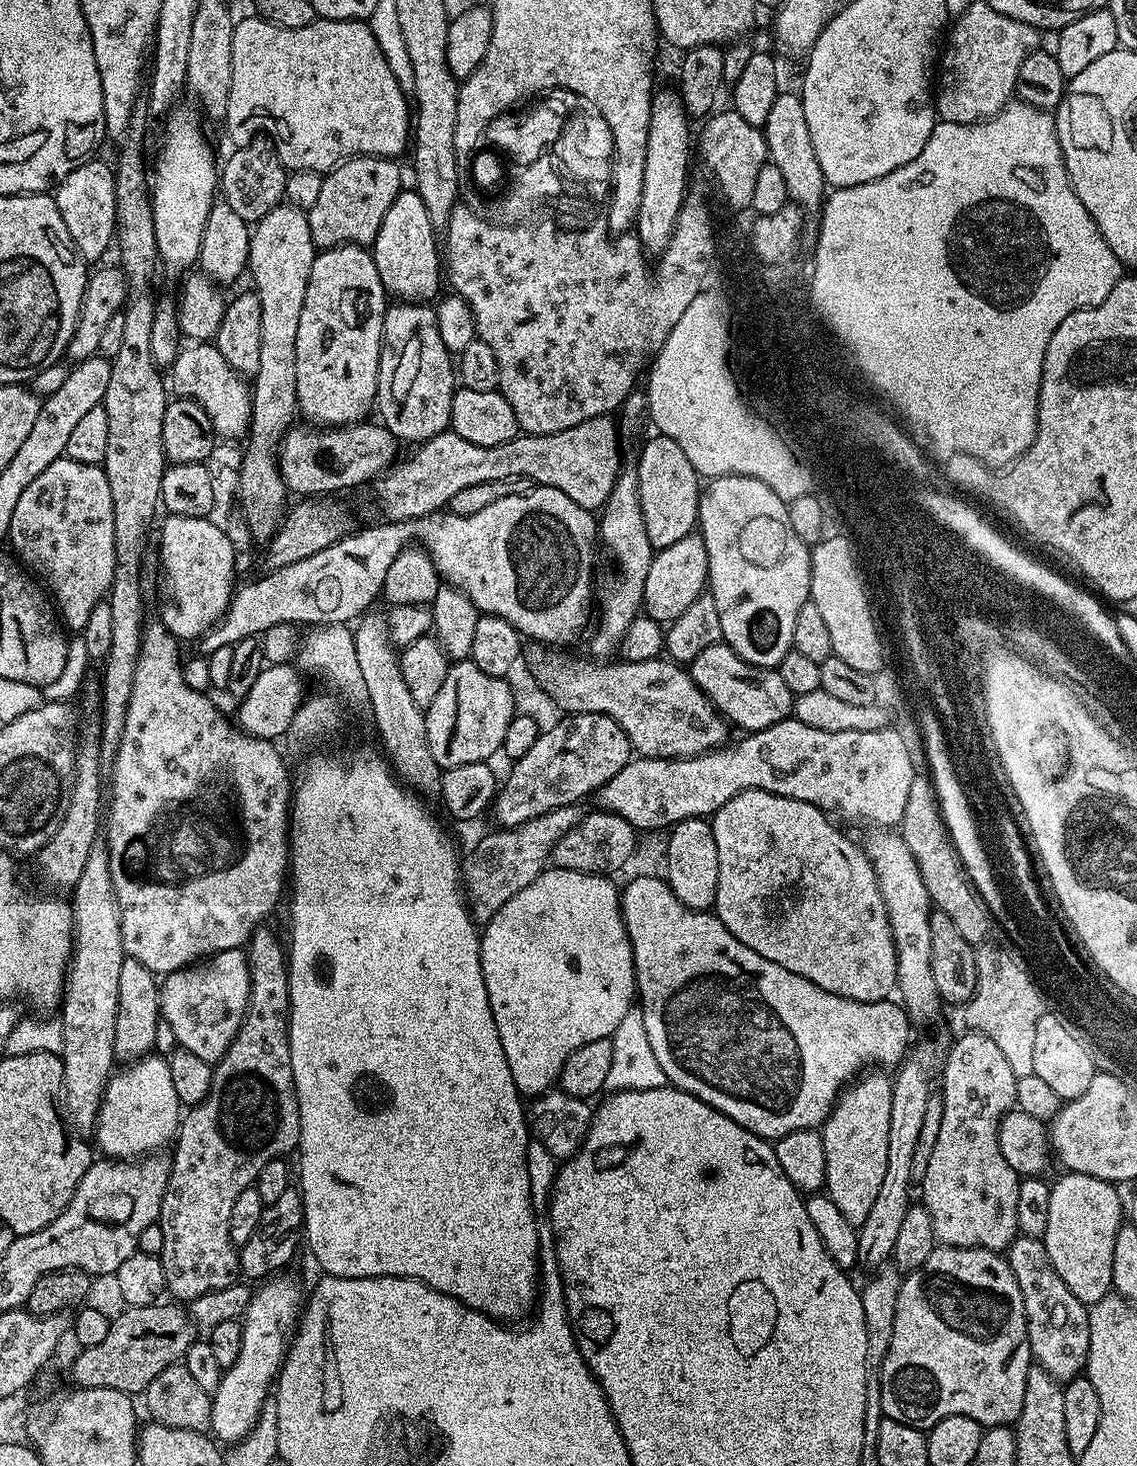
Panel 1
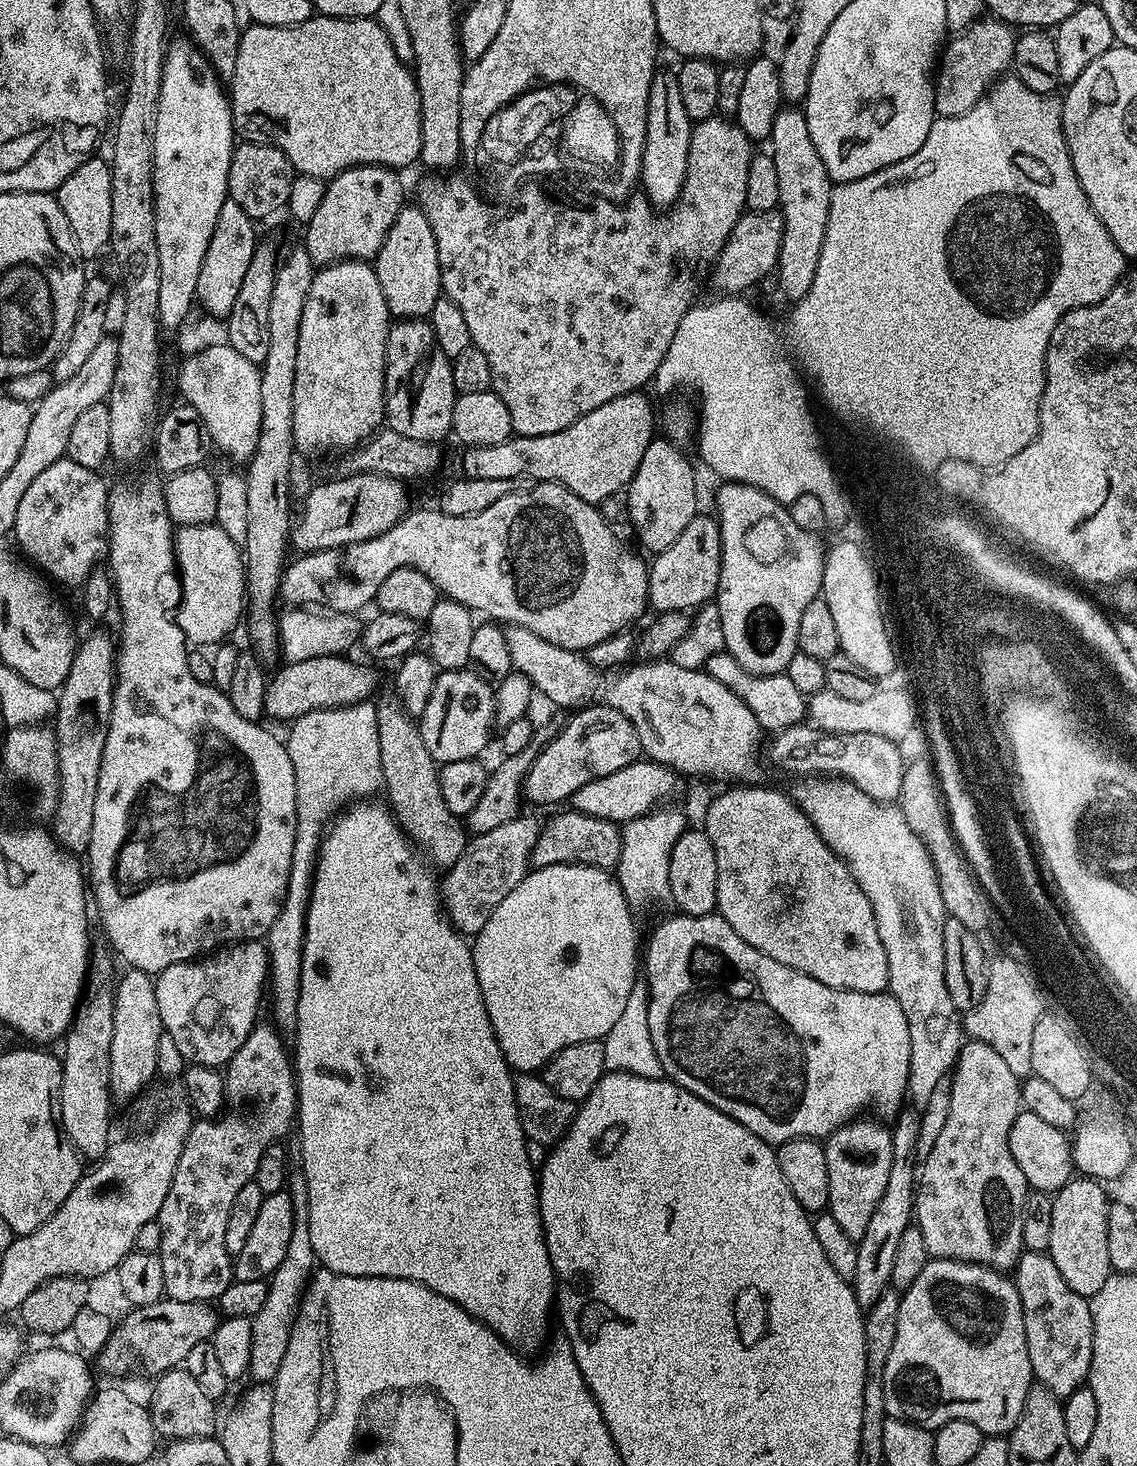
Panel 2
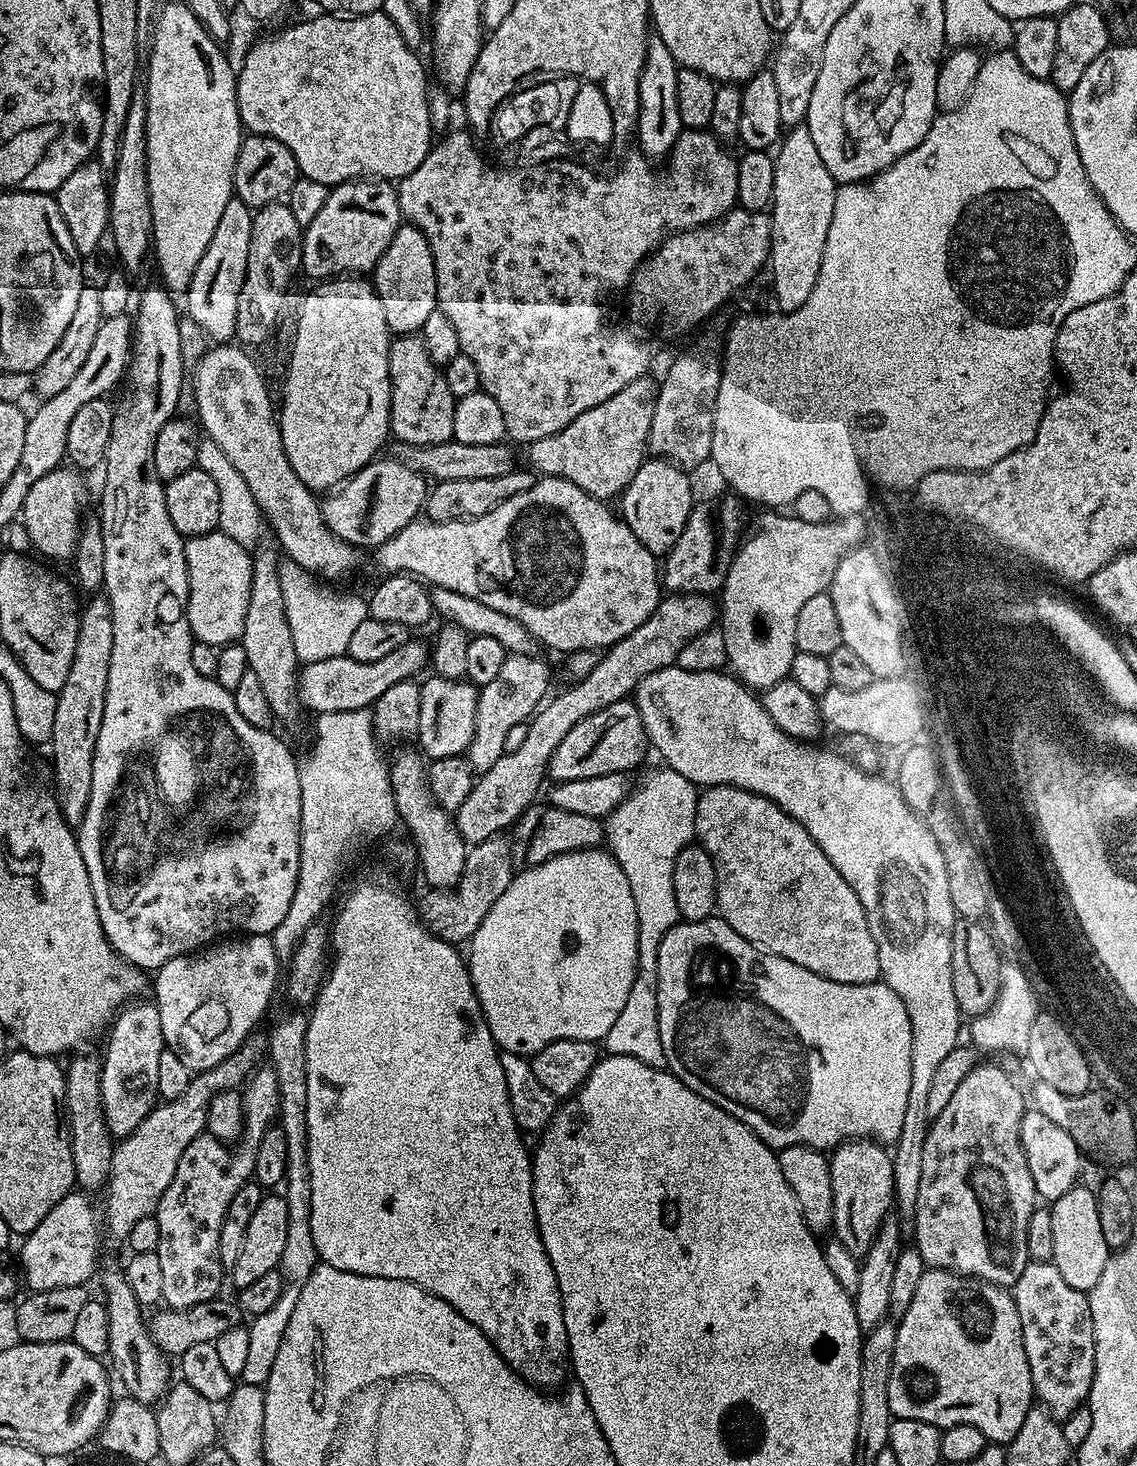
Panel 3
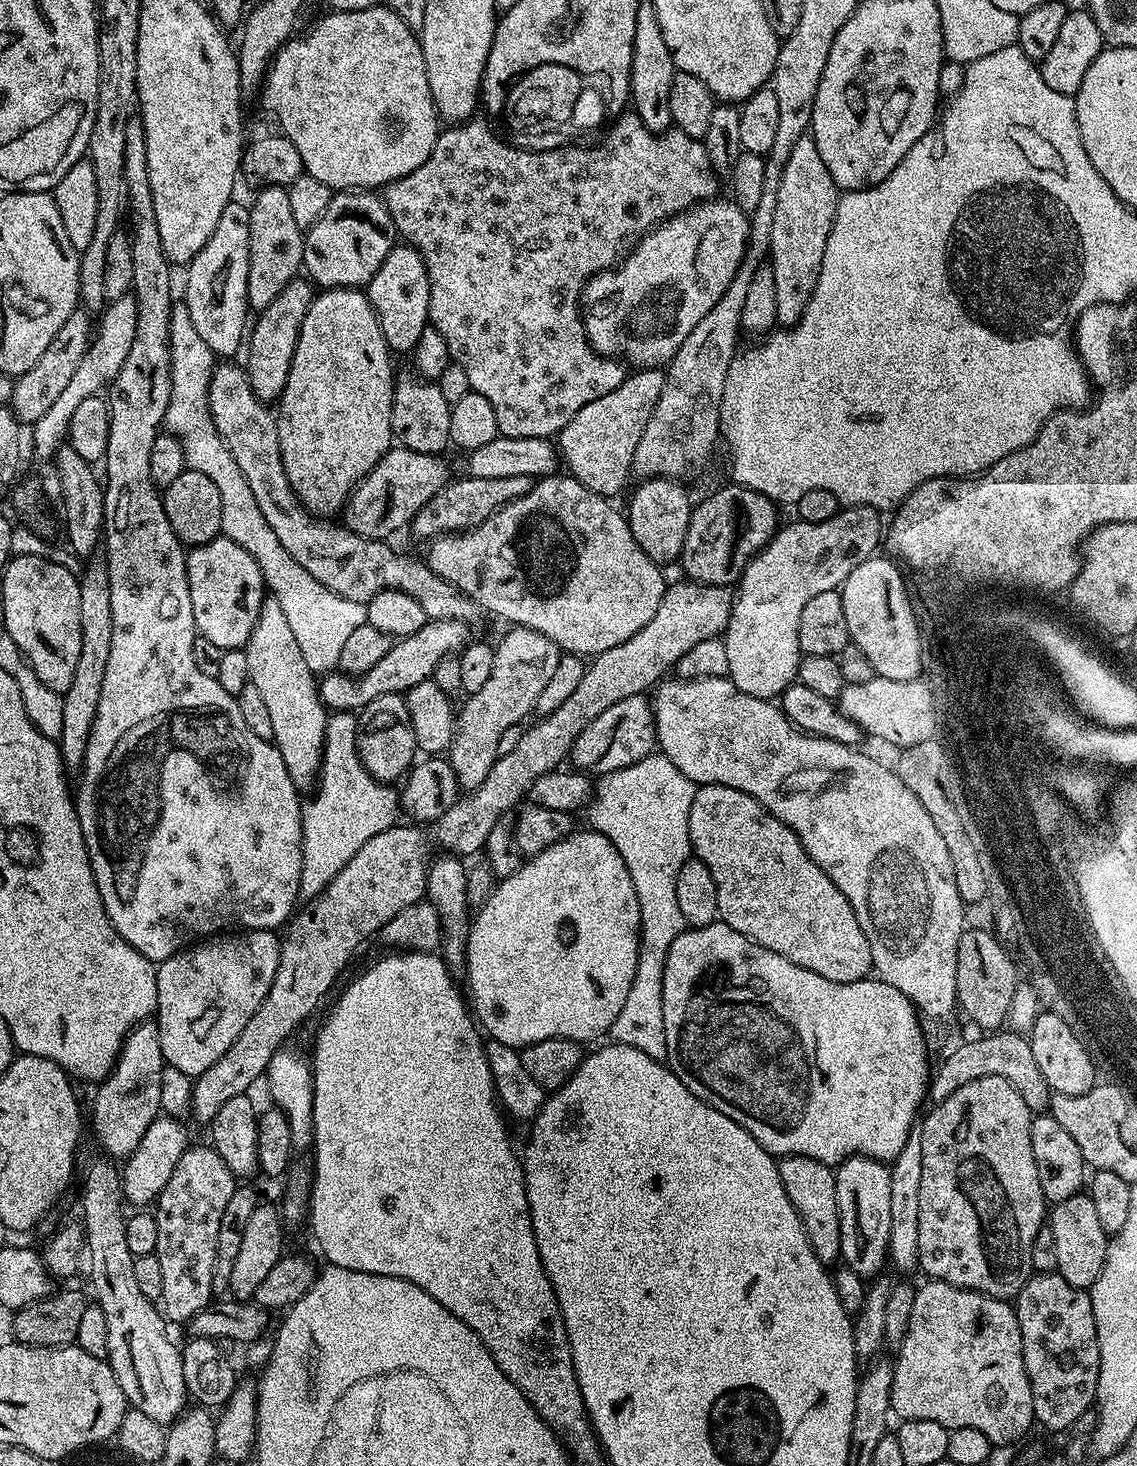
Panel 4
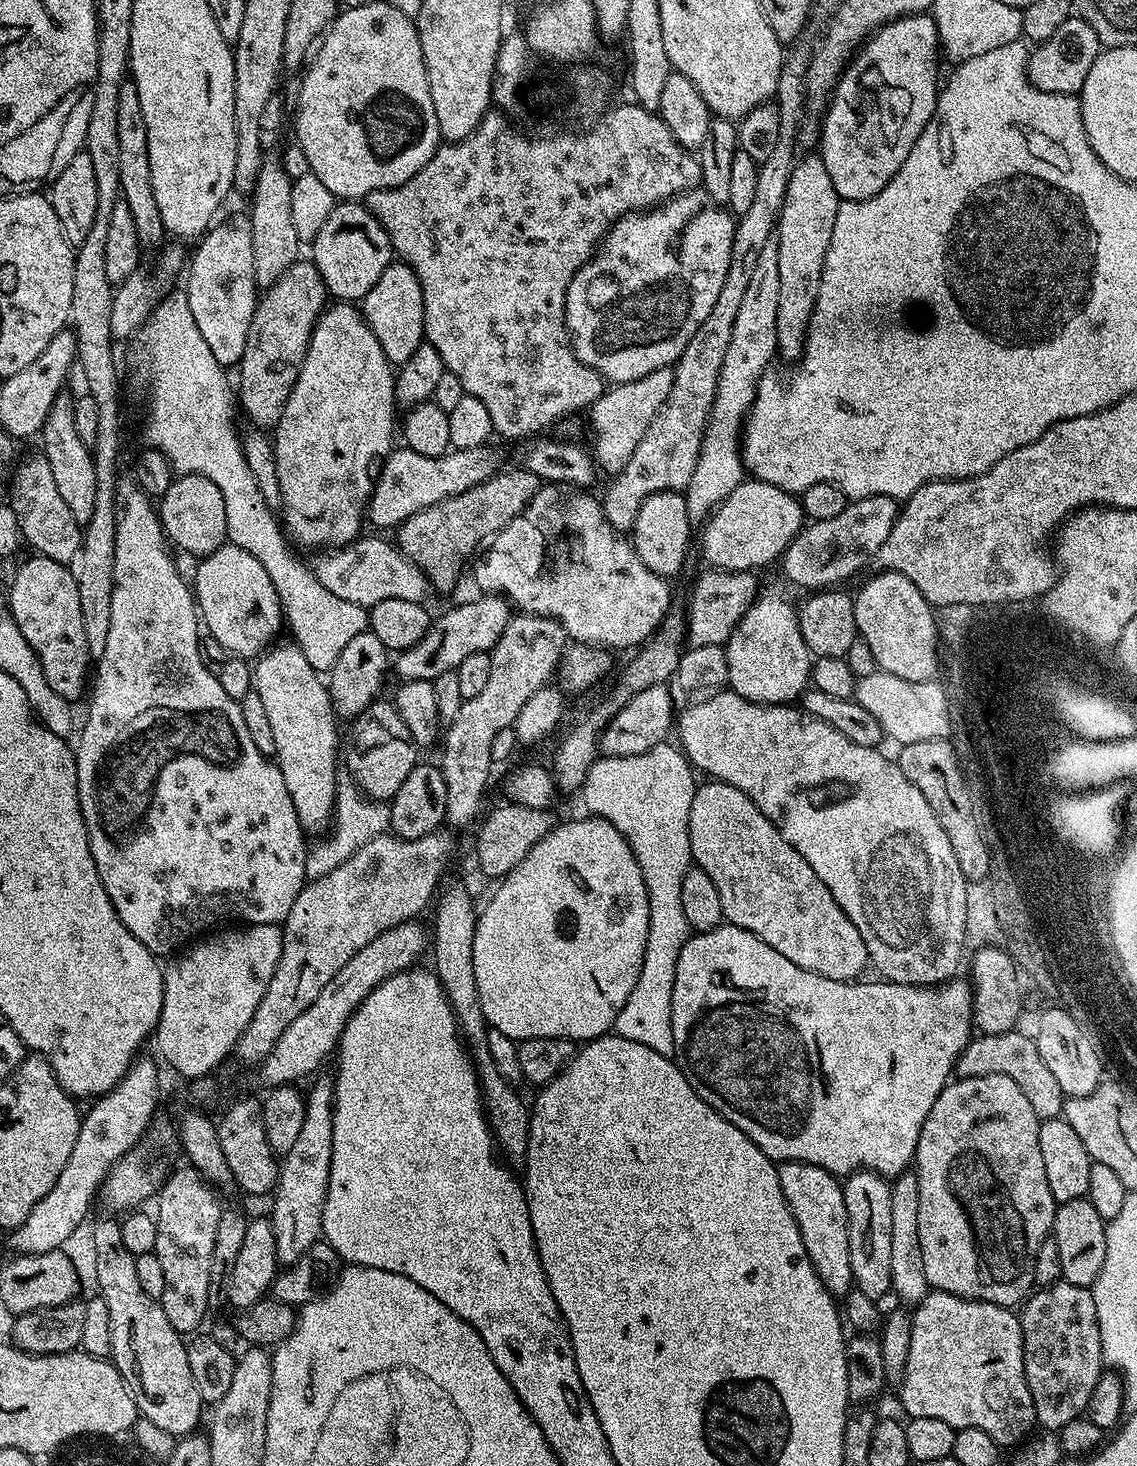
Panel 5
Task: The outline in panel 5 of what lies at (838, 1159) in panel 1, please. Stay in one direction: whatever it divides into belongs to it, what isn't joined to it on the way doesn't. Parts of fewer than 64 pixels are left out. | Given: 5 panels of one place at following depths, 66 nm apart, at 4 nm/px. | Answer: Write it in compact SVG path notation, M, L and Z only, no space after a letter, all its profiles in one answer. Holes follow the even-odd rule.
M861 1170L853 1172L842 1184L846 1198L846 1230L850 1238L850 1262L852 1263L852 1282L855 1291L866 1294L866 1298L883 1302L892 1292L890 1274L890 1202L892 1189L889 1183L874 1172Z

